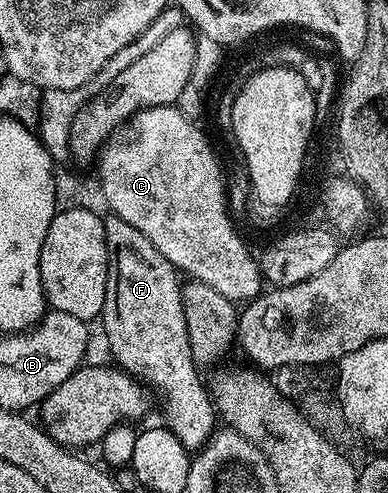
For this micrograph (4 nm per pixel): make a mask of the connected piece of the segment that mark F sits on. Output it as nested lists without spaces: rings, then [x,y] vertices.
[[[107,217],[104,236],[110,253],[108,288],[100,315],[106,346],[121,369],[162,397],[166,405],[165,425],[186,450],[197,452],[216,433],[216,407],[207,383],[205,386],[198,375],[200,366],[192,356],[192,344],[188,344],[179,271],[128,220]]]

